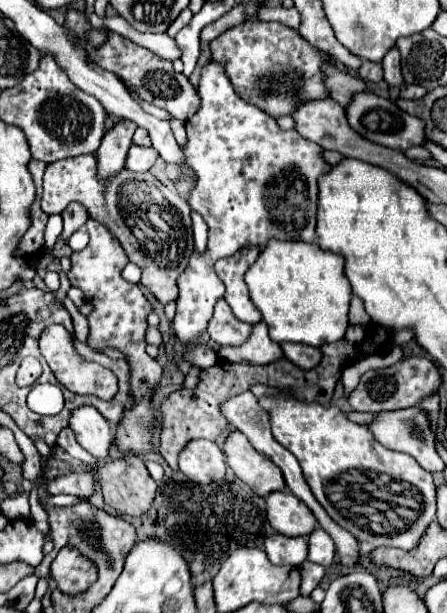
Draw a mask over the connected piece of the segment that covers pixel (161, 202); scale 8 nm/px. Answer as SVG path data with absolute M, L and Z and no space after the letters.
M83 154L75 158L57 160L47 166L43 176L41 208L47 214L59 214L69 202L81 202L89 216L107 224L109 230L123 244L129 260L141 266L141 284L153 292L161 304L175 302L179 296L177 278L187 268L193 254L193 230L189 204L171 188L161 184L151 172L137 174L121 170L107 186L95 176L95 156Z

